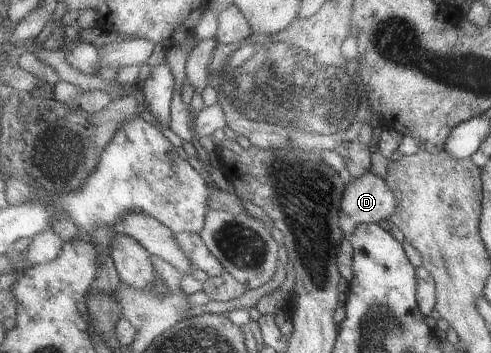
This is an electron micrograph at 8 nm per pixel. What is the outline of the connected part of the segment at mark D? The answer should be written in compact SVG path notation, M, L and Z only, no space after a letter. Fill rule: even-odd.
M368 170L356 178L347 178L338 205L337 223L344 236L356 224L382 223L396 210L395 198L384 180Z

